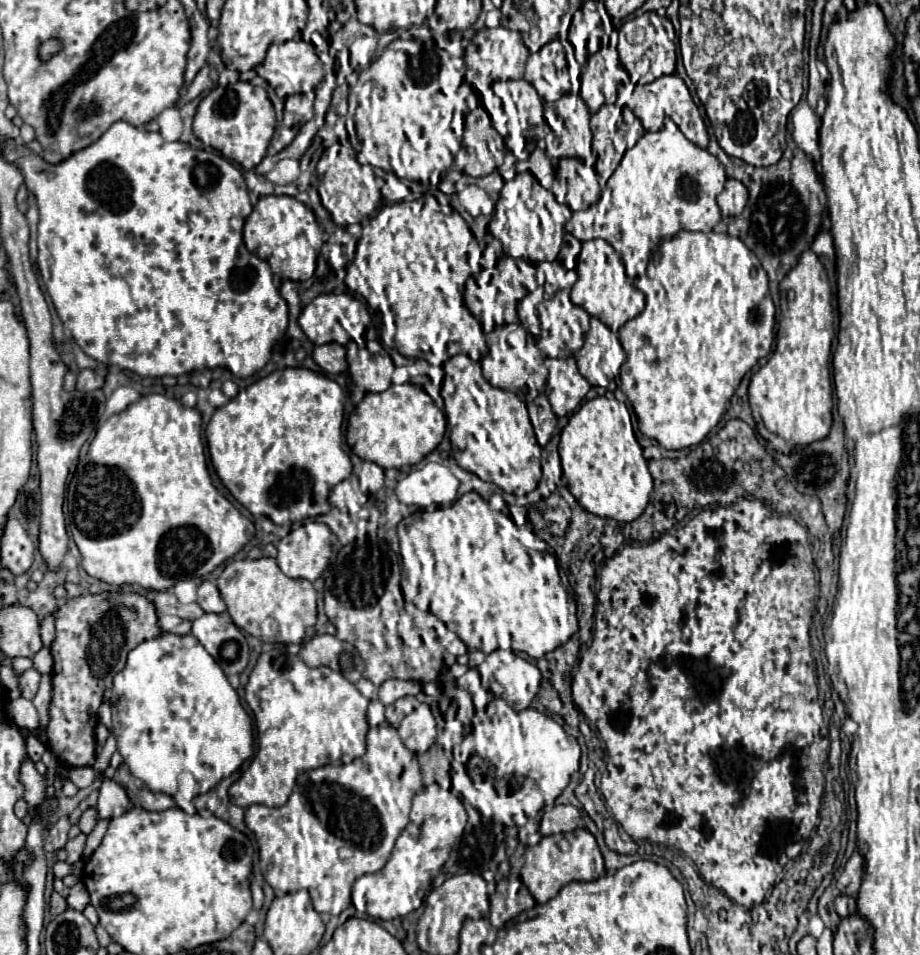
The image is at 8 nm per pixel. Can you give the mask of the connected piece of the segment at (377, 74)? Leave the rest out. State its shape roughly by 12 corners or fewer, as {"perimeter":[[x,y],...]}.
{"perimeter":[[393,40],[349,90],[361,164],[429,190],[461,147],[463,72]]}

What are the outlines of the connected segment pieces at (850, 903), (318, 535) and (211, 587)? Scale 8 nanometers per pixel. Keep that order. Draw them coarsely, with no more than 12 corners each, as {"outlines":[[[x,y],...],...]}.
{"outlines":[[[837,896],[835,908],[841,918],[856,911],[856,899]],[[303,522],[277,544],[289,578],[317,580],[329,564],[331,530]],[[201,582],[197,604],[205,612],[225,612],[227,606],[215,582]]]}

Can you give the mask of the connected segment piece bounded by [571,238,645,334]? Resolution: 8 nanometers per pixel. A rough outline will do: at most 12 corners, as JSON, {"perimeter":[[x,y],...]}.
{"perimeter":[[583,242],[571,302],[617,334],[645,308],[621,256]]}

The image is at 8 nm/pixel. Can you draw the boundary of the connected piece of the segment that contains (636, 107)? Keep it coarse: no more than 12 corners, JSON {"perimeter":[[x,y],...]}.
{"perimeter":[[677,74],[637,84],[627,106],[649,132],[669,116],[693,144],[709,134]]}

